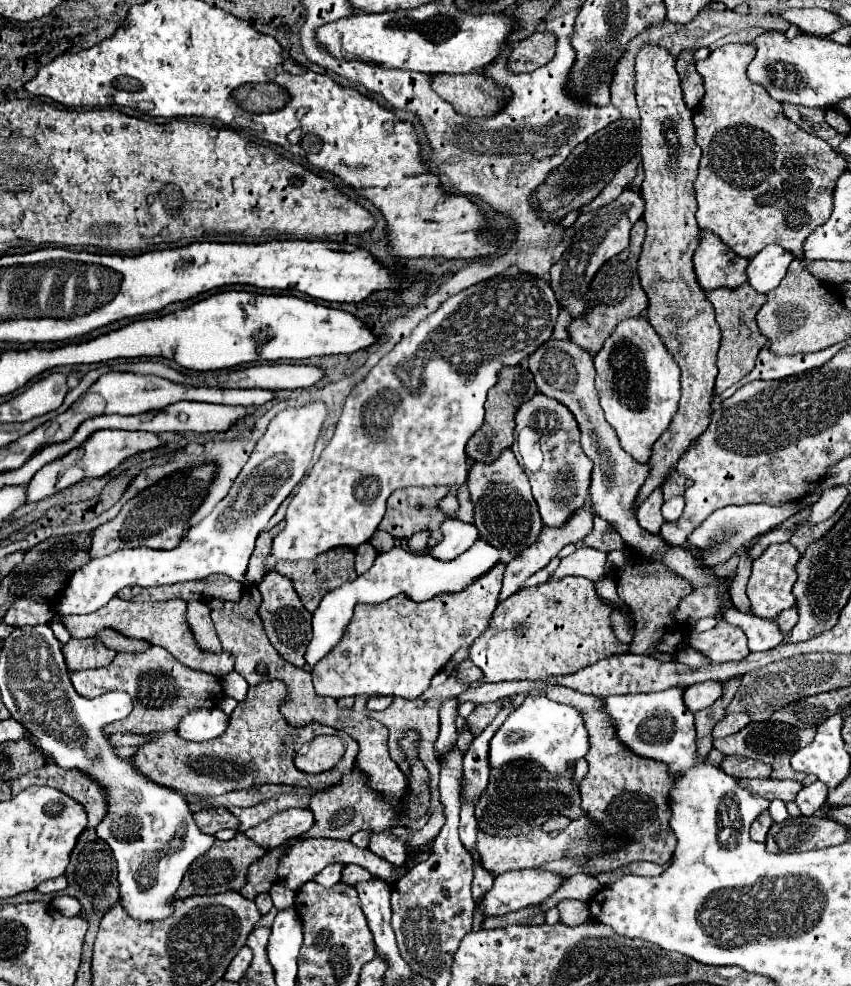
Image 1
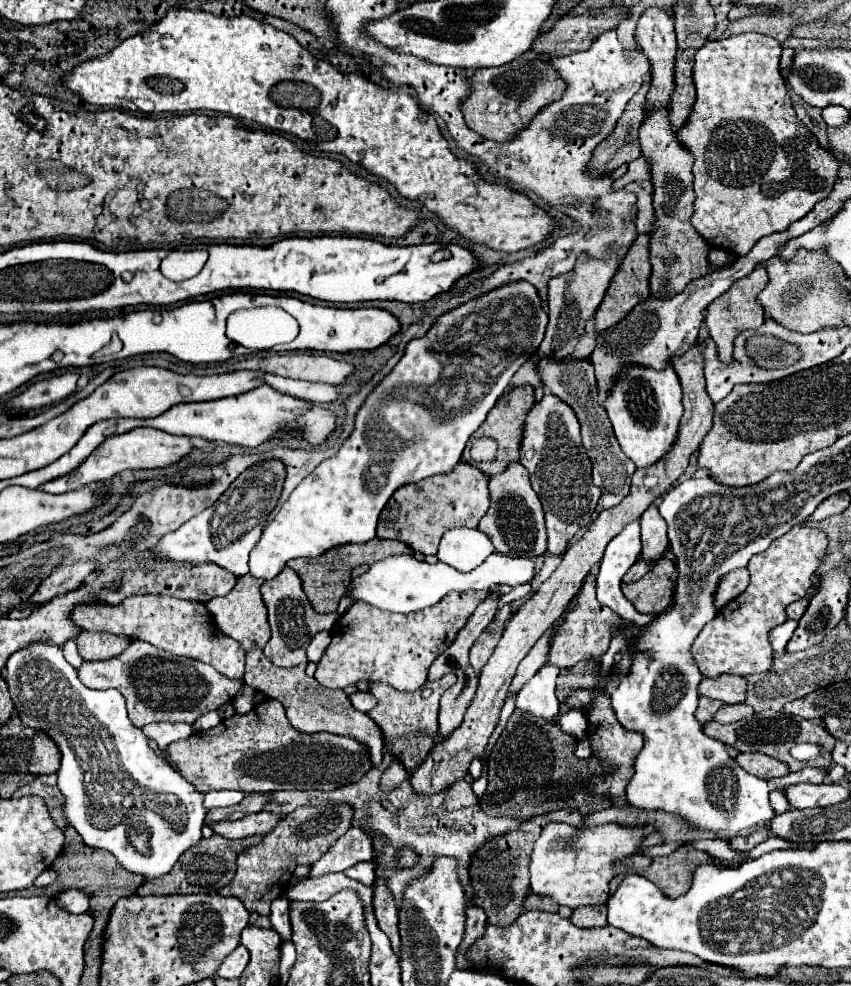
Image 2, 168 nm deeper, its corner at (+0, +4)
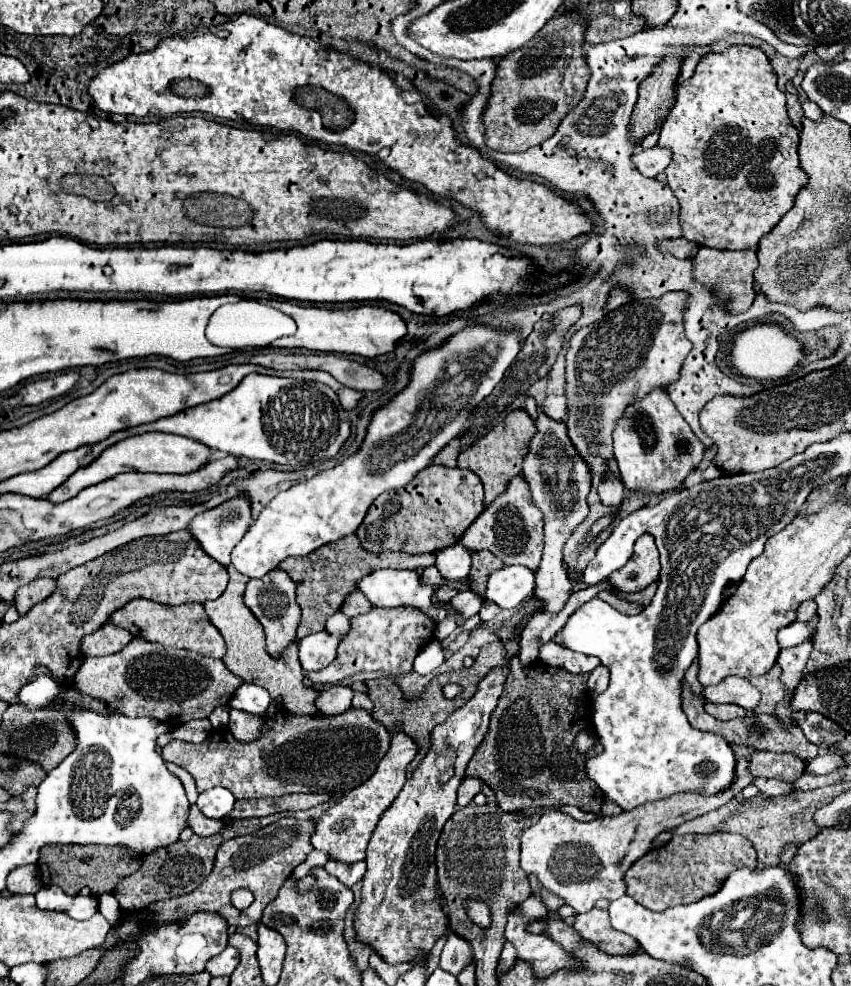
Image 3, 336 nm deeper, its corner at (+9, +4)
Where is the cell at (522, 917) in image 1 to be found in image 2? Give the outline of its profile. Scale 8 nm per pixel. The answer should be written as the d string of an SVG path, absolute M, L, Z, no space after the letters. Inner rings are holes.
M529 894L525 900L525 910L547 910L547 912L557 912L559 906L553 902L553 898L537 898L537 894Z

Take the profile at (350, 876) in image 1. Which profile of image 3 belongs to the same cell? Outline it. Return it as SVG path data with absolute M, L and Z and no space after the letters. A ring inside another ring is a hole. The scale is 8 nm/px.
M328 860L324 864L324 870L332 876L336 876L342 884L346 884L348 888L354 886L358 880L364 878L366 874L366 862L354 862L354 864L342 864L342 862L334 862Z

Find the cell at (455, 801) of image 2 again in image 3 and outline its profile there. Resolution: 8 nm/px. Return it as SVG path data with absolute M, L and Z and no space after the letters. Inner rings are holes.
M464 778L462 780L462 784L460 784L460 788L458 788L458 802L456 802L456 806L458 808L462 808L462 806L468 806L470 802L472 802L472 798L480 792L480 786L482 786L482 780L478 780L478 778Z

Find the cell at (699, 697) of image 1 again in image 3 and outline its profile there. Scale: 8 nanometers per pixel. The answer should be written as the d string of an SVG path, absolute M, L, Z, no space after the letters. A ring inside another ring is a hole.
M728 676L714 686L706 686L704 698L708 702L718 702L718 704L734 702L746 710L752 710L760 702L760 692L748 680L740 676Z

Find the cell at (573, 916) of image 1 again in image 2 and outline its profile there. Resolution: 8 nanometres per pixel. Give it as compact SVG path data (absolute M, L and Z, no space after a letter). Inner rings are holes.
M581 906L573 910L571 922L579 928L593 928L593 926L607 926L605 906Z

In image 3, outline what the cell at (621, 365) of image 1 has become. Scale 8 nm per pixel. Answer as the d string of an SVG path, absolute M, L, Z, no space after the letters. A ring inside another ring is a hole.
M654 388L642 400L630 404L614 428L614 458L618 462L620 478L630 490L664 492L676 490L690 470L702 460L704 446L692 434L666 388Z

